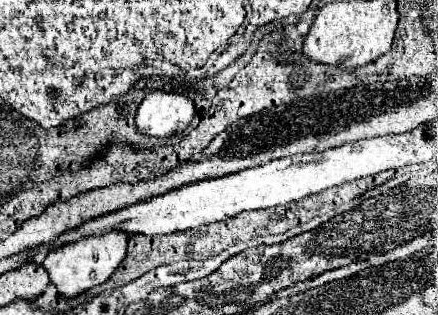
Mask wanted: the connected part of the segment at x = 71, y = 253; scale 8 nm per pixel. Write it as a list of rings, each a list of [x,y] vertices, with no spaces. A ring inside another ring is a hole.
[[[111,230],[111,232],[87,236],[83,240],[77,240],[77,242],[71,242],[71,244],[63,244],[63,246],[51,250],[47,254],[43,266],[47,268],[49,278],[57,286],[59,294],[71,298],[75,294],[81,294],[81,292],[89,290],[89,288],[105,282],[115,272],[115,268],[125,258],[127,240],[129,240],[129,234],[121,232],[121,230]]]

